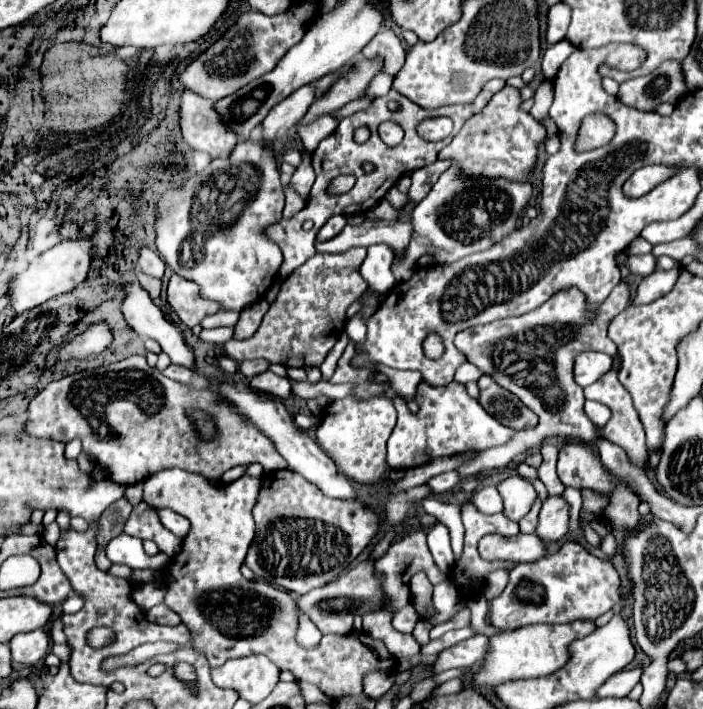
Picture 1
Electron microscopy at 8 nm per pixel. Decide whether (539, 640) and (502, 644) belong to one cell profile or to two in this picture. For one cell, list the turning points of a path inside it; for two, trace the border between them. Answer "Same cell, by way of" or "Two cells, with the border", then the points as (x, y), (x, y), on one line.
Same cell, by way of (524, 642)

